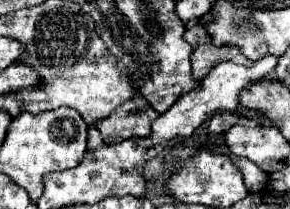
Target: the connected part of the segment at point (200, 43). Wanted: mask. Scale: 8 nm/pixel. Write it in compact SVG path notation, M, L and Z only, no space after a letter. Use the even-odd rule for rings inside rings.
M201 25L199 27L189 27L185 31L183 39L189 45L195 45L195 49L191 53L191 69L193 69L195 81L201 81L211 71L211 67L215 67L221 61L235 61L237 65L253 65L235 47L215 47L211 43L211 37L207 35L207 31Z

